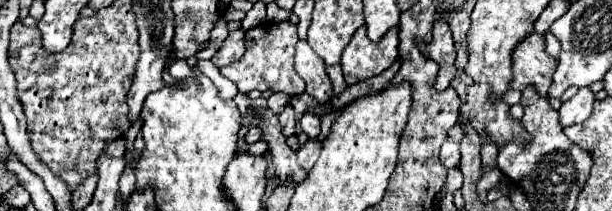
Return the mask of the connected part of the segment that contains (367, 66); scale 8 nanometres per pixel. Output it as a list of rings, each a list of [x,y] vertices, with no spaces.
[[[360,27],[342,53],[342,71],[348,85],[360,83],[386,71],[398,57],[398,27],[390,29],[378,43],[366,37],[366,27]]]

